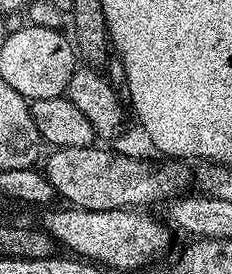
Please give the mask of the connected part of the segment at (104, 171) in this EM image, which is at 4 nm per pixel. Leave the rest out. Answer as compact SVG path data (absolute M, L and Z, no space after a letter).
M97 145L60 147L51 153L45 174L56 196L60 200L68 199L71 207L82 207L85 211L108 211L118 207L139 209L147 205L143 203L162 204L182 196L188 190L187 171L183 168L186 166L179 161L159 161L163 163L150 167L131 155L118 155Z

